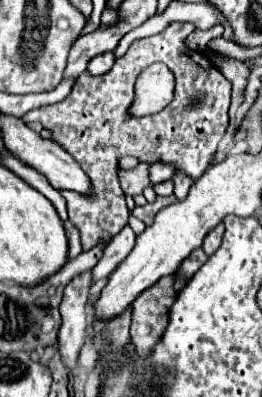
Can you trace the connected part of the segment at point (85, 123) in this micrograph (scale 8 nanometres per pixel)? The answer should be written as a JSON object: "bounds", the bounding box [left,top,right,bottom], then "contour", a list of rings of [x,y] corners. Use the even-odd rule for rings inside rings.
{"bounds":[23,22,231,250],"contour":[[[171,22],[163,32],[149,36],[149,38],[135,40],[129,46],[129,50],[121,58],[117,58],[115,66],[109,72],[105,72],[101,76],[91,76],[89,72],[83,72],[77,78],[71,94],[65,100],[51,104],[51,106],[31,110],[23,116],[25,122],[37,120],[43,124],[43,128],[49,128],[53,132],[51,138],[55,138],[55,142],[59,142],[79,162],[79,166],[83,168],[83,172],[91,180],[89,194],[79,194],[75,190],[61,190],[61,196],[67,200],[69,220],[73,226],[77,226],[77,230],[81,234],[83,250],[91,250],[101,240],[113,238],[129,220],[129,208],[125,204],[125,198],[123,198],[123,192],[119,186],[119,158],[135,156],[135,158],[145,160],[149,164],[163,162],[163,164],[173,166],[175,170],[185,172],[191,180],[197,180],[211,166],[217,146],[219,146],[219,142],[225,134],[225,128],[229,124],[227,110],[231,104],[231,82],[211,64],[207,54],[191,50],[185,44],[185,38],[193,30],[195,30],[195,26],[191,22]],[[153,62],[167,64],[169,70],[175,74],[175,80],[177,80],[175,98],[157,114],[149,114],[149,116],[141,116],[141,118],[131,116],[129,108],[135,100],[137,76],[141,74],[141,70],[145,70]]]}

